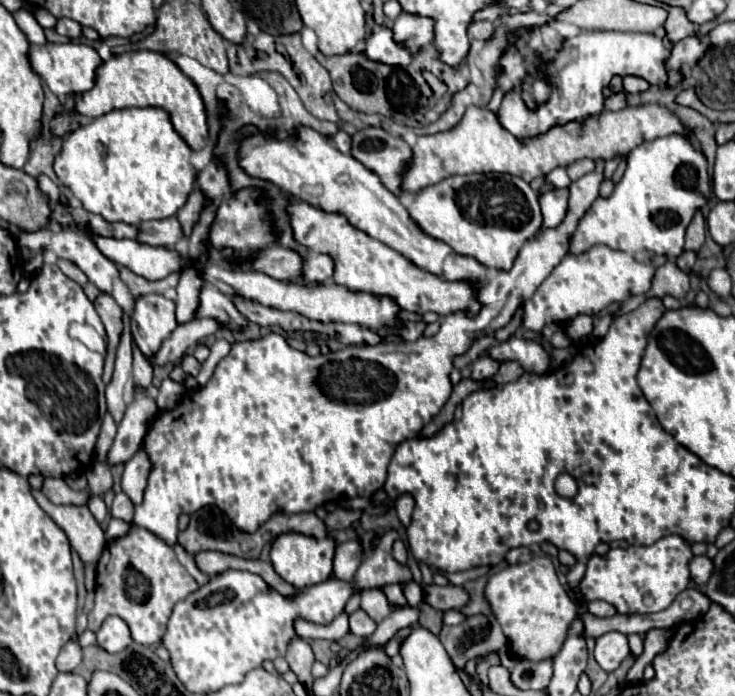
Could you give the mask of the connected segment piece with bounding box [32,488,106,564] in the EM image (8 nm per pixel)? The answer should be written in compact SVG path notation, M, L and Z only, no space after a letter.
M32 488L32 494L36 502L42 506L42 510L46 510L50 518L54 518L56 526L64 530L64 534L72 542L72 548L80 554L82 562L84 564L98 562L106 546L106 536L96 518L92 516L92 512L88 510L88 506L74 506L74 504L58 506L52 504L40 490Z

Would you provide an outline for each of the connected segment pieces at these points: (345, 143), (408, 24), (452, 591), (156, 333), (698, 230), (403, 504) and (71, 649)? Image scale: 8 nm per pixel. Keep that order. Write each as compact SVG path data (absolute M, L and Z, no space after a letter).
M340 130L338 134L334 134L334 136L332 136L332 140L334 140L334 144L336 144L336 148L338 148L340 152L348 154L348 152L352 150L352 136L350 136L350 134L346 134L344 130Z
M400 14L394 20L394 40L404 42L410 50L434 42L434 18L418 14Z
M424 586L424 602L432 604L434 608L440 610L460 610L470 602L470 594L462 586Z
M144 294L132 312L132 336L144 356L154 354L174 330L176 304L162 294Z
M696 212L694 220L690 222L688 230L686 230L686 246L684 250L698 250L702 244L704 244L704 218L700 212Z
M402 494L396 498L394 502L394 508L396 508L396 514L400 518L400 522L404 526L410 524L410 516L412 516L412 510L414 510L414 498L410 494Z
M68 642L58 658L56 658L56 668L60 672L74 672L78 668L78 664L82 662L82 650L80 650L80 644L78 642Z

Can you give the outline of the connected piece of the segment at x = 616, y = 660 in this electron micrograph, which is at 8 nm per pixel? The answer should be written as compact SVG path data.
M608 632L596 640L594 656L596 656L596 662L602 666L602 670L606 672L616 670L628 654L630 654L630 648L628 648L628 638L624 634Z

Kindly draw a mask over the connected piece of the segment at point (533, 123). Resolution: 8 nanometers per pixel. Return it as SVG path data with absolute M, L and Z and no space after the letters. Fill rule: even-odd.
M592 30L572 38L564 38L562 48L556 52L556 56L540 54L534 64L534 72L542 72L552 88L550 98L538 108L530 110L524 104L520 90L512 88L504 94L502 104L496 112L498 122L502 122L502 128L514 134L514 138L518 138L520 142L528 142L530 138L542 136L558 124L564 126L566 122L586 122L586 118L604 114L604 88L608 88L614 76L638 76L644 78L650 86L664 88L668 82L666 58L670 58L670 46L670 40L662 40L652 34L616 30Z

